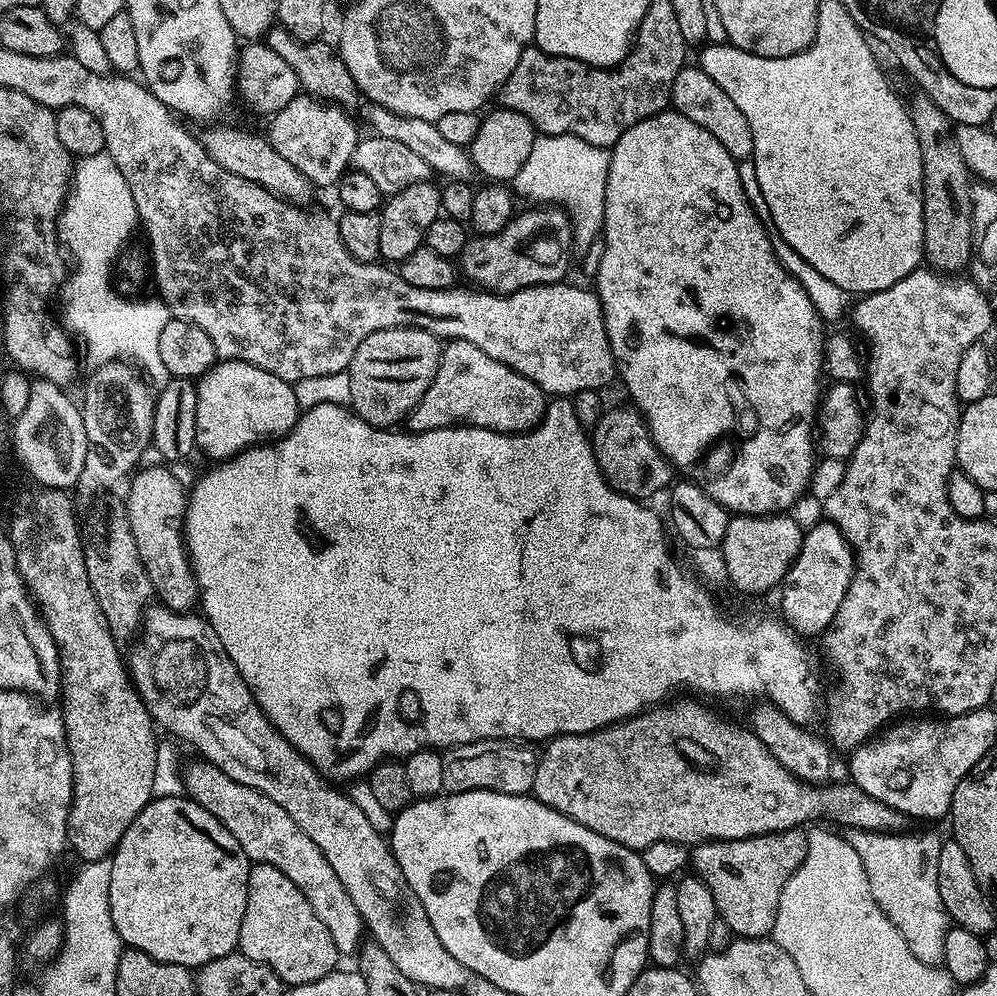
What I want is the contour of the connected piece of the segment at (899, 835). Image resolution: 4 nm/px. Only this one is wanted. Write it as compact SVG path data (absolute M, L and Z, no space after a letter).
M857 831L854 843L858 850L858 858L862 858L862 866L866 866L866 878L870 878L870 890L882 906L882 910L898 926L902 938L910 946L914 958L925 962L940 962L944 958L946 934L950 921L942 906L942 898L938 898L938 854L942 836L936 832L862 832Z

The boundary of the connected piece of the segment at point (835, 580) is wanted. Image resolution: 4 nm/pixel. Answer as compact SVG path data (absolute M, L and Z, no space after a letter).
M824 518L821 521L805 531L798 558L794 558L790 570L784 575L784 583L778 589L783 619L801 637L819 637L832 623L856 574L856 554L847 537L831 520Z

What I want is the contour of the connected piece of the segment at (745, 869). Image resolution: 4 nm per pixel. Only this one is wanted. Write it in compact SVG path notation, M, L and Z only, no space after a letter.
M800 828L745 840L709 840L691 849L690 864L695 875L710 886L719 919L723 923L725 920L737 937L764 938L776 921L778 898L782 898L786 882L802 866L802 858L806 858L807 845L807 835Z

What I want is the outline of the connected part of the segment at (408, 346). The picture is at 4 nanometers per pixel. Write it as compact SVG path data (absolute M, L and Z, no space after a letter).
M391 328L378 330L362 342L358 342L358 350L354 350L354 358L348 363L346 371L350 374L350 408L357 416L375 428L391 429L405 419L413 406L426 394L440 361L441 341L425 328Z

